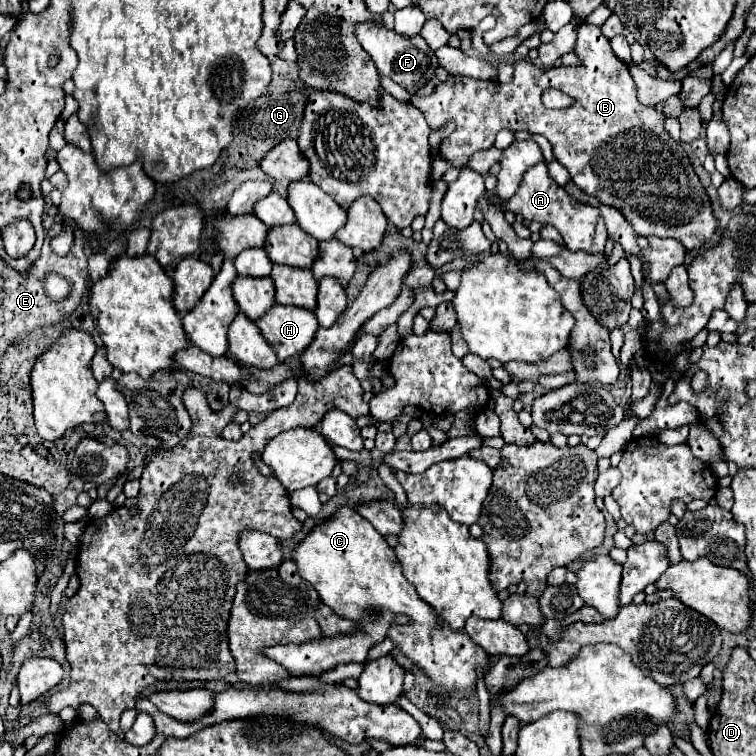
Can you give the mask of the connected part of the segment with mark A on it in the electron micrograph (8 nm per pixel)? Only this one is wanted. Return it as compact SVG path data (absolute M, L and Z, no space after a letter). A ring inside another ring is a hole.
M545 163L535 165L535 167L531 167L531 171L527 171L517 195L511 201L507 201L507 209L529 221L553 225L561 233L565 247L571 251L603 253L603 247L607 241L607 231L605 231L605 227L597 227L603 223L599 209L591 207L591 205L583 205L583 203L575 201L573 197L569 197L563 187L559 187L551 181L551 177L547 175ZM597 229L601 229L601 231L597 231Z

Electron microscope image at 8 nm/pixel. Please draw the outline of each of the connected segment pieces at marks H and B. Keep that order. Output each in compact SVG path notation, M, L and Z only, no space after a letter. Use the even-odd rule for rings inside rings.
M275 305L273 311L267 311L257 321L257 327L261 329L263 337L275 347L279 363L285 363L289 357L305 351L305 347L311 345L319 323L313 311Z
M581 23L577 27L577 43L575 53L579 57L579 65L573 67L553 67L553 69L539 69L531 61L517 61L513 65L513 81L503 85L499 81L481 81L471 79L463 75L451 75L447 83L439 83L435 93L429 97L411 97L411 103L425 115L431 129L441 127L445 121L455 121L457 129L447 137L439 151L441 155L453 165L463 167L467 165L469 157L475 151L489 149L495 143L495 135L501 129L509 131L529 131L543 135L551 145L555 159L567 167L571 181L583 191L593 197L597 197L601 203L607 203L615 209L619 209L625 219L633 225L637 235L643 237L673 237L685 245L687 251L701 249L711 241L711 237L717 231L717 219L713 215L711 199L697 177L689 155L681 141L675 141L663 127L665 115L657 111L655 107L647 107L637 99L637 85L629 73L629 65L623 63L611 49L609 39L603 35L599 25ZM553 87L569 97L573 97L573 103L565 109L547 109L541 103L543 89Z

